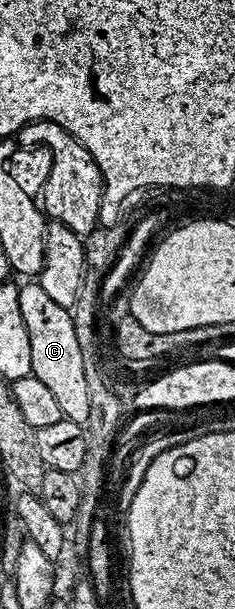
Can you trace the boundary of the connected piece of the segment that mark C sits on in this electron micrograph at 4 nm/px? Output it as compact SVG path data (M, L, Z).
M40 282L22 283L17 293L23 326L27 326L27 338L31 338L31 375L39 378L39 382L51 390L55 402L59 402L59 410L64 419L88 425L93 407L83 370L83 350L79 346L79 338L75 338L72 311L53 301Z

